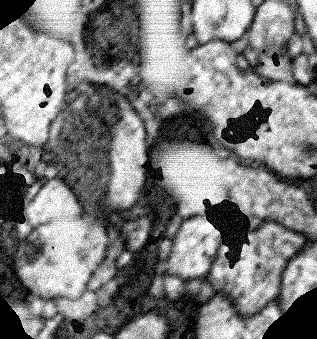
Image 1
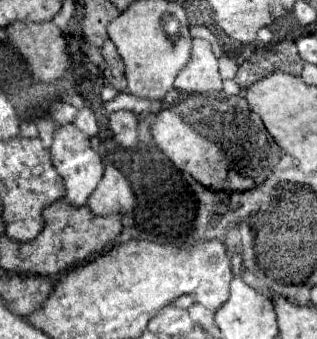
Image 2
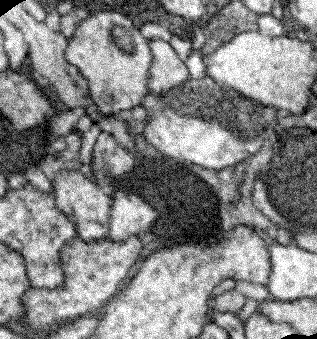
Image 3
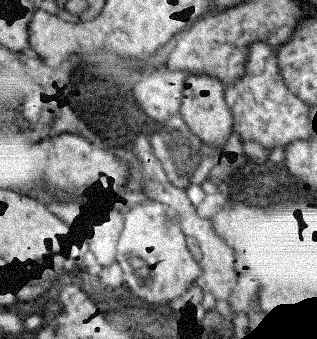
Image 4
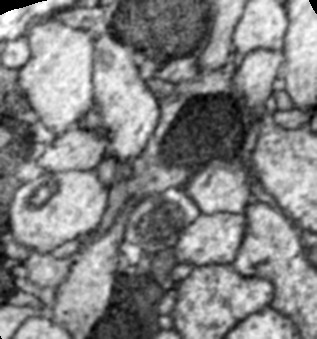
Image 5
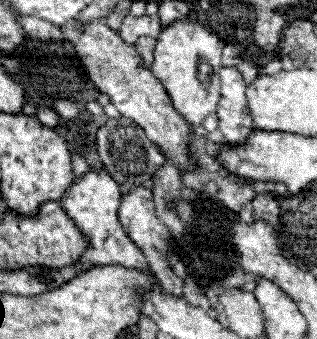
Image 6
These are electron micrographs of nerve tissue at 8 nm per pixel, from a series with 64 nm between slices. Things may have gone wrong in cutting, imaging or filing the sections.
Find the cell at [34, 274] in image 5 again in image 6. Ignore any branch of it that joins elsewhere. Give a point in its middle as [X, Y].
[133, 27]

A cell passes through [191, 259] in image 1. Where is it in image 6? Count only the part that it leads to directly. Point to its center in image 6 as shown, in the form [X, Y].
[92, 203]

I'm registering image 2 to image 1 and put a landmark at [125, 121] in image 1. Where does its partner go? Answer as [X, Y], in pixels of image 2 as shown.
[218, 173]

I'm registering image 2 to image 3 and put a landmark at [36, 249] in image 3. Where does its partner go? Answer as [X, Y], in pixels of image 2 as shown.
[15, 199]

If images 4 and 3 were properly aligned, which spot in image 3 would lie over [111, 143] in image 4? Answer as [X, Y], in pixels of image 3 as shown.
[176, 166]

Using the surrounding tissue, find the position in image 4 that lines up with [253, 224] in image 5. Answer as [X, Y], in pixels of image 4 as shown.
[196, 57]

